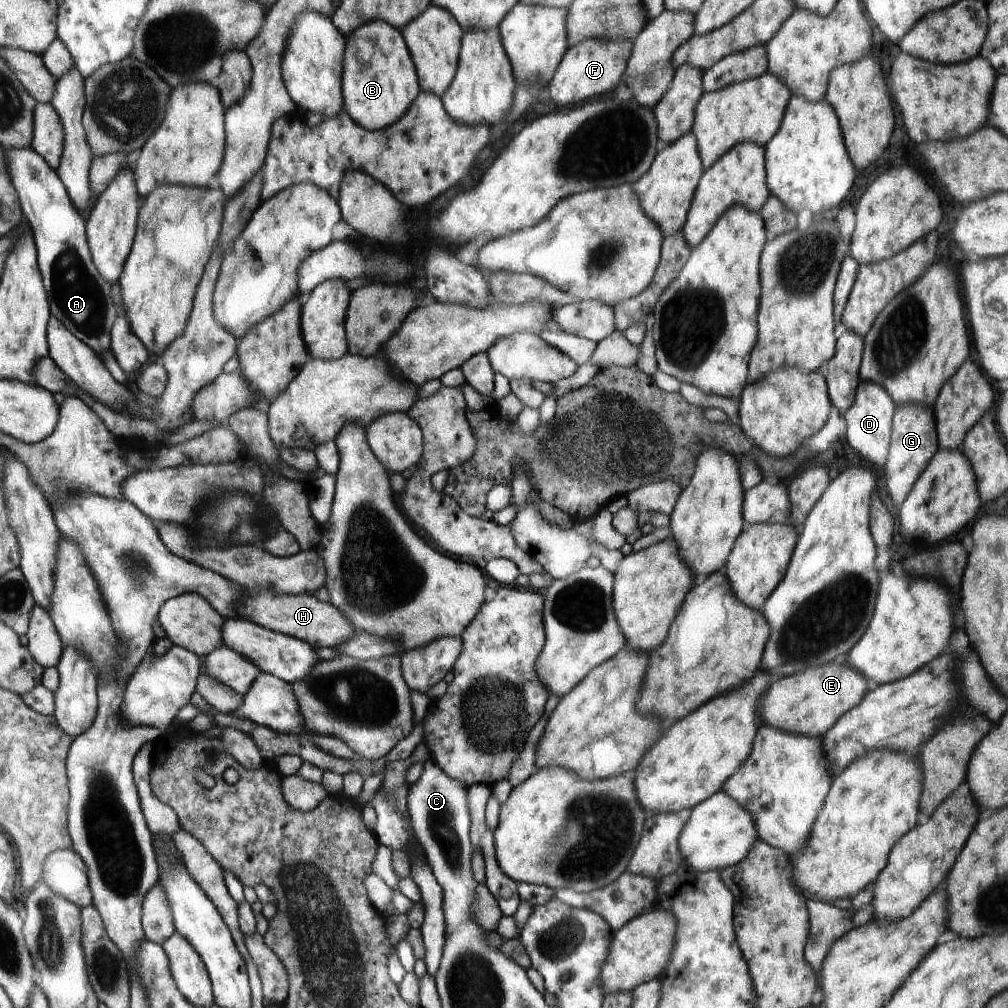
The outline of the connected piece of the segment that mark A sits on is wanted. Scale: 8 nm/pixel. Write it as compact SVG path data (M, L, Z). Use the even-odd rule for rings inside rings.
M32 148L3 149L13 185L19 193L24 220L28 222L33 233L43 284L50 295L51 313L58 317L74 336L87 344L103 360L104 354L111 348L112 328L117 319L117 308L113 301L111 286L98 272L94 258L91 256L90 244L87 240L86 221L75 205L72 204L71 197L68 196L67 189L64 188L58 172L39 153Z

